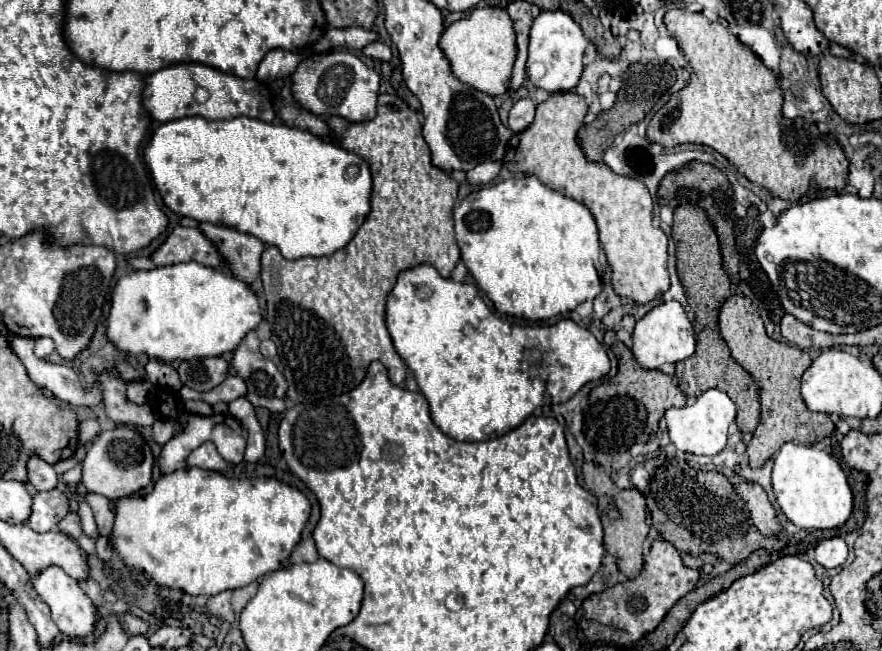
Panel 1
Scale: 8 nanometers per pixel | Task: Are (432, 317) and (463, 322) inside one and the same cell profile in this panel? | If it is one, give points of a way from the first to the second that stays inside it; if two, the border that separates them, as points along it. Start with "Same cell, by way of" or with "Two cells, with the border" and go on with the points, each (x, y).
Same cell, by way of (447, 321)

